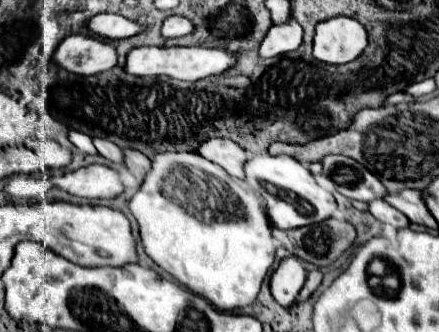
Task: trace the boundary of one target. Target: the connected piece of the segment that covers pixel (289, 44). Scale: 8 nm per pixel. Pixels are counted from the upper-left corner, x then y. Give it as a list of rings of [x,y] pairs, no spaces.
[[[289,17],[289,23],[271,27],[267,37],[261,43],[259,55],[261,57],[275,57],[287,51],[293,51],[301,45],[301,29],[293,17]]]

